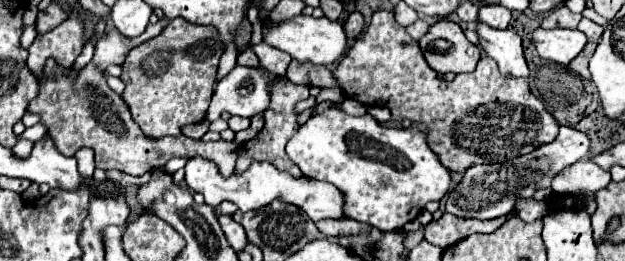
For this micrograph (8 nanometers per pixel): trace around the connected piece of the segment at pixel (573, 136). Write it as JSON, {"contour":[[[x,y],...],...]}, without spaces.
{"contour":[[[560,126],[560,134],[554,142],[536,148],[526,156],[518,156],[504,164],[486,164],[472,166],[464,172],[462,182],[448,194],[446,212],[460,218],[478,218],[490,220],[508,214],[514,208],[514,200],[518,198],[534,198],[538,188],[550,188],[554,176],[558,176],[564,168],[574,162],[586,158],[590,152],[590,138],[586,132],[580,132],[570,126]]]}

